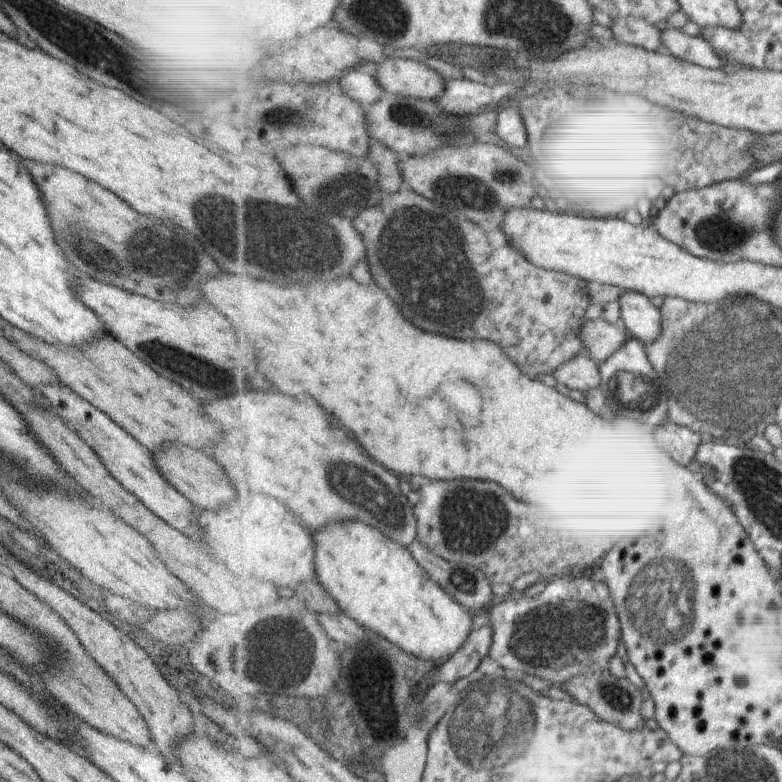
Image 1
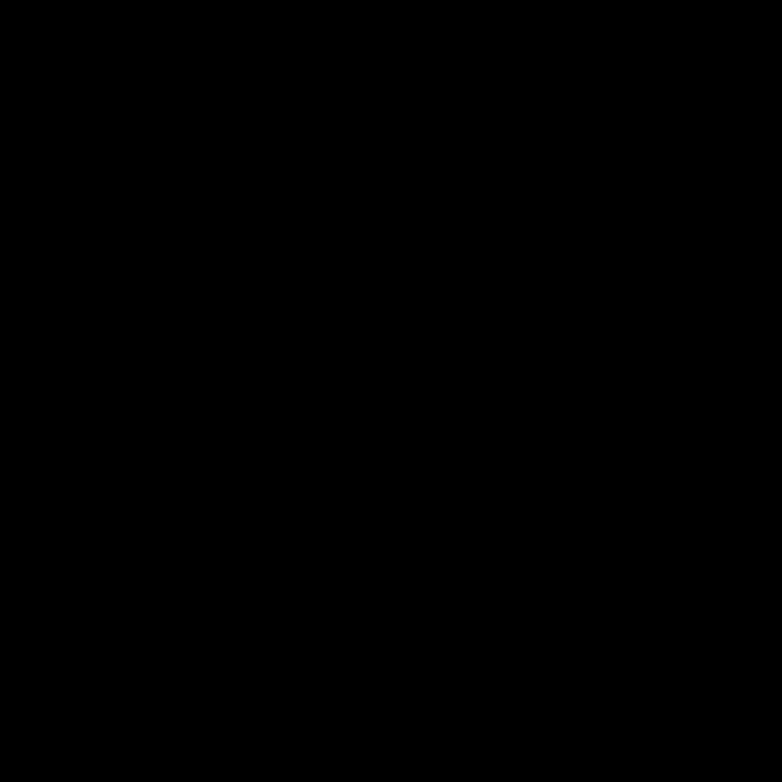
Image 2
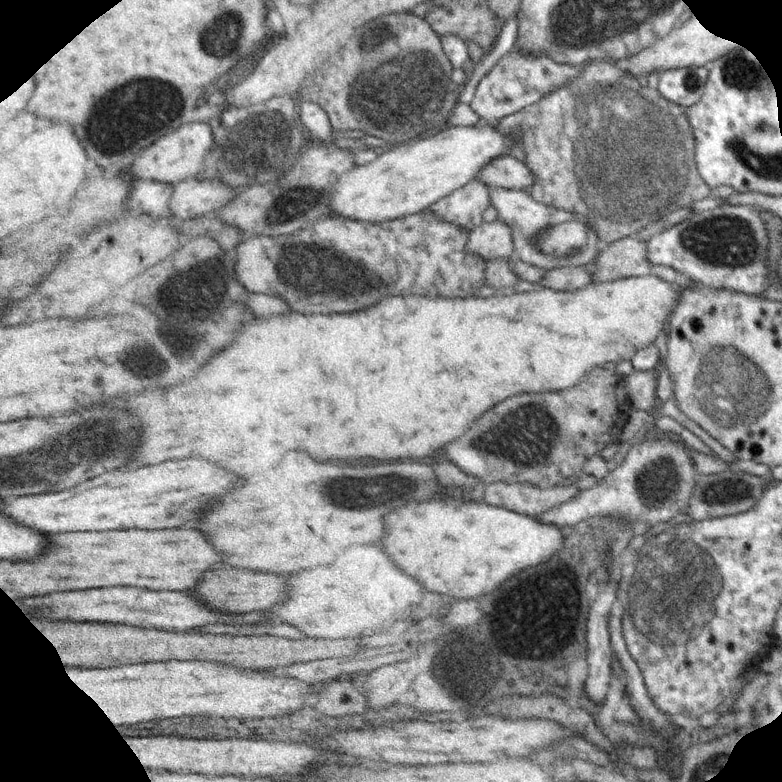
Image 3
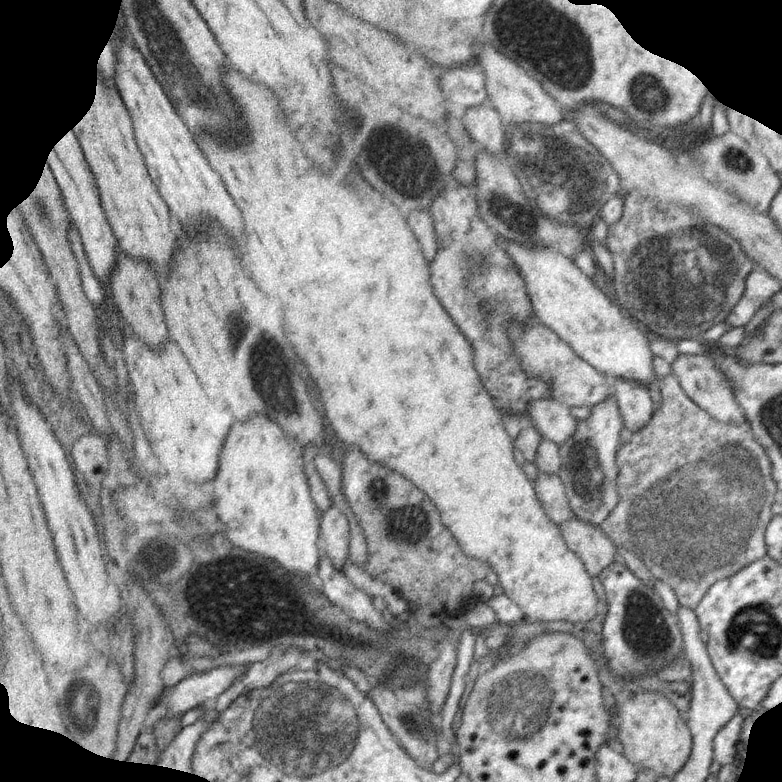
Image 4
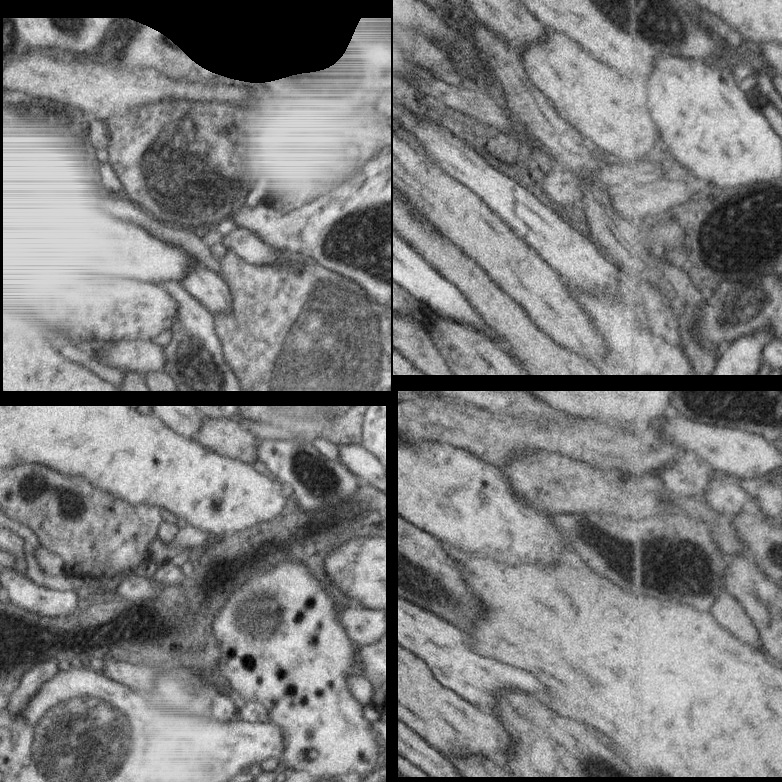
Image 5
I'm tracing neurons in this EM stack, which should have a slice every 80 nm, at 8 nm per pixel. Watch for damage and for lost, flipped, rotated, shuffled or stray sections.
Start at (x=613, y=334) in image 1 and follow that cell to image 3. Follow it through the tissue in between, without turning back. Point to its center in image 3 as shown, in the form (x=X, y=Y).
(x=491, y=239)

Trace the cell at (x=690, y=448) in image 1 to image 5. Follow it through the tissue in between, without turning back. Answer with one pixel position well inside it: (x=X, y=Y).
(x=221, y=434)

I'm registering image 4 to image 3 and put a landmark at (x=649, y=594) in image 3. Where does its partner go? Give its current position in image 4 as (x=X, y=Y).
(x=298, y=706)

